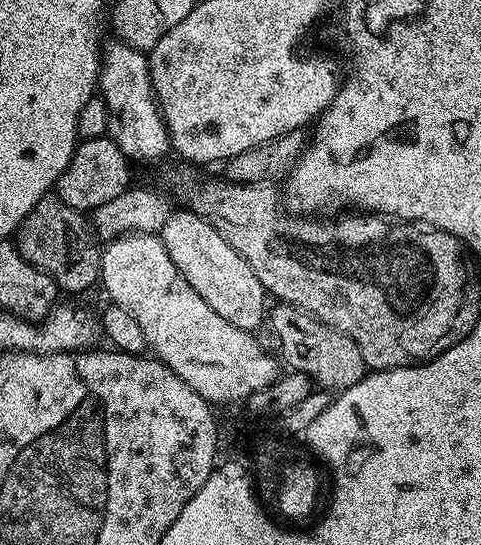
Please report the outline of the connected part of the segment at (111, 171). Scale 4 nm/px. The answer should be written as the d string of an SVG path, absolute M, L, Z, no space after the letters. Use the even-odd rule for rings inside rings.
M109 135L95 140L82 140L72 154L72 162L68 162L68 170L60 174L56 185L56 194L70 208L80 213L90 214L94 209L104 206L104 202L112 202L112 198L120 198L127 188L131 187L131 161L116 146Z

